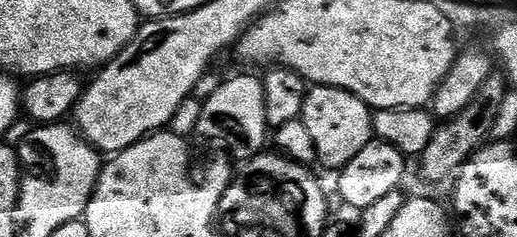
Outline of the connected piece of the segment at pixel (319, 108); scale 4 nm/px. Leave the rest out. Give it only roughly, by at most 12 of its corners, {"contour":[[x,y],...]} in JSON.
{"contour":[[345,89],[304,94],[316,161],[339,171],[374,139],[373,110]]}

